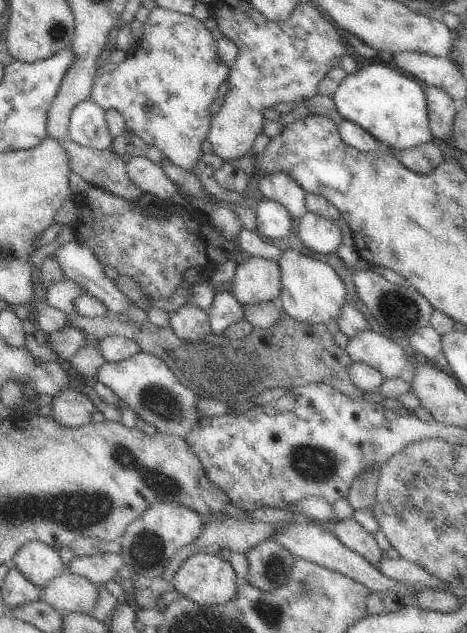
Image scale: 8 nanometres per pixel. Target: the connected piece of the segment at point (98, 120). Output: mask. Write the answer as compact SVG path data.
M92 99L82 101L72 109L67 132L68 139L79 145L96 150L112 148L105 110Z

